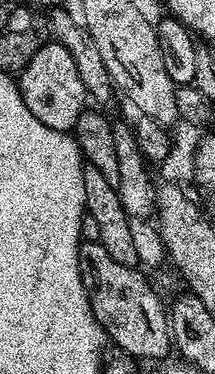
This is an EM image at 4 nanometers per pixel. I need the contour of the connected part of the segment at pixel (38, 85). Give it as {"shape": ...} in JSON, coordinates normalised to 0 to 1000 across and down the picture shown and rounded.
{"shape":[[[247,104],[181,120],[116,184],[79,198],[74,225],[130,297],[149,297],[186,329],[284,356],[340,348],[353,318],[409,281],[409,251],[391,222],[372,222],[372,190],[353,190],[335,147],[316,147],[316,131]]]}

